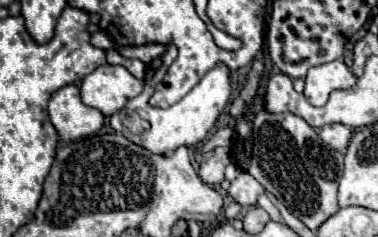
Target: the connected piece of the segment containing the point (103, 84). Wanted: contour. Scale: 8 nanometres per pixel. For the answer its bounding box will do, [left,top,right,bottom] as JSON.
[80,65,142,117]

